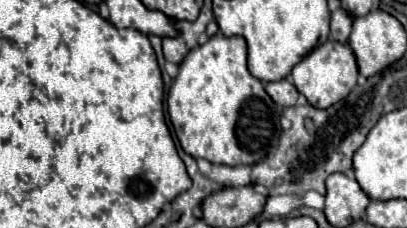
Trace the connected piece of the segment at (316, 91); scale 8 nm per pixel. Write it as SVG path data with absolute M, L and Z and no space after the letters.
M327 40L325 44L315 48L291 70L291 82L295 84L295 88L307 98L311 106L319 110L325 110L343 100L355 88L357 76L359 72L351 48L347 48L347 44L339 44L333 40Z

